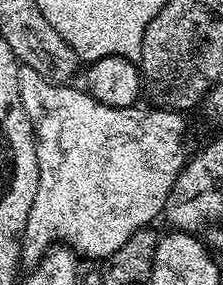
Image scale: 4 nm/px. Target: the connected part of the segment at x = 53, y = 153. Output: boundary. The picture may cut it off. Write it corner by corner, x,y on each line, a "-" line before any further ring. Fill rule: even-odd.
21,66
19,72
19,96
23,100
23,108
27,112
35,131
37,163
39,164
39,188
35,192
35,204
31,204
31,212
27,216
25,235
21,237
21,260
26,267
32,268
36,266
41,261
41,257
58,244
68,246
70,250
78,255
84,256
86,254
89,258
104,260
111,257
119,248
123,248
123,244
127,244
127,240
135,231
146,229
150,224
153,224
156,218
160,219
162,217
167,204
167,196
187,161
185,133
189,130
189,122
185,119
188,117
182,111
160,108
144,110
141,104
124,106
123,108
108,106
92,98
84,89
76,90
73,84
50,82
49,79
39,76
39,72
35,72
35,68
27,68
26,66

